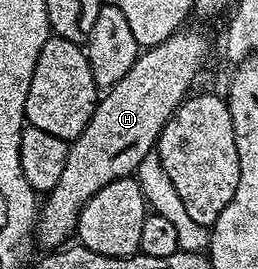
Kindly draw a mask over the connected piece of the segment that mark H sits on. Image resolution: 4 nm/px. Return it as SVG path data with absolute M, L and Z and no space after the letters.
M185 32L173 33L163 43L146 48L127 75L104 90L87 127L69 146L63 179L55 183L40 206L35 241L42 250L60 250L76 234L77 220L86 203L107 183L134 176L156 150L163 127L190 96L189 88L209 57L208 39L201 33Z

